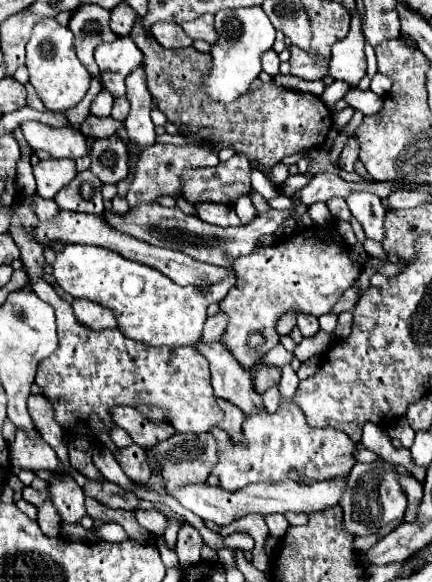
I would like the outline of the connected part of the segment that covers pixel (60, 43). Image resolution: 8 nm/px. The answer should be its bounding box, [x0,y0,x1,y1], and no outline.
[26,19,90,111]

